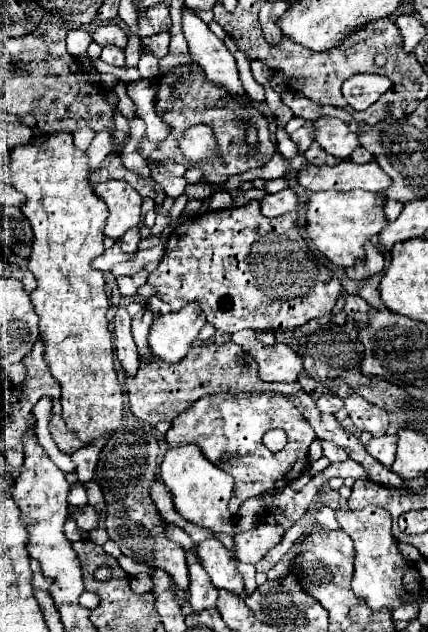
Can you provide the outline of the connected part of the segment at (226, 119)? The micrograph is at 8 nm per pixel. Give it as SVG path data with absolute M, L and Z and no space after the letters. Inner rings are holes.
M183 64L183 66L175 68L173 74L159 76L153 104L155 104L157 116L169 128L169 136L159 144L149 142L145 136L139 140L137 152L149 162L161 164L165 160L173 160L173 162L187 166L187 160L183 158L179 148L171 148L171 142L175 142L185 128L189 128L191 124L199 124L199 122L213 126L213 130L217 134L217 142L223 148L219 160L199 164L203 168L205 180L211 184L221 184L233 174L243 174L251 168L261 168L277 152L277 142L271 138L267 118L261 116L259 110L255 106L251 106L249 100L243 102L243 106L235 106L235 102L231 102L231 98L227 98L227 94L223 94L223 90L219 90L219 86L211 86L211 82L207 82L203 68L199 68L199 64ZM239 114L247 114L247 118L251 118L251 122L255 122L255 130L259 130L259 154L255 154L255 150L251 150L251 146L247 146L247 142L243 142L243 130L239 130Z

